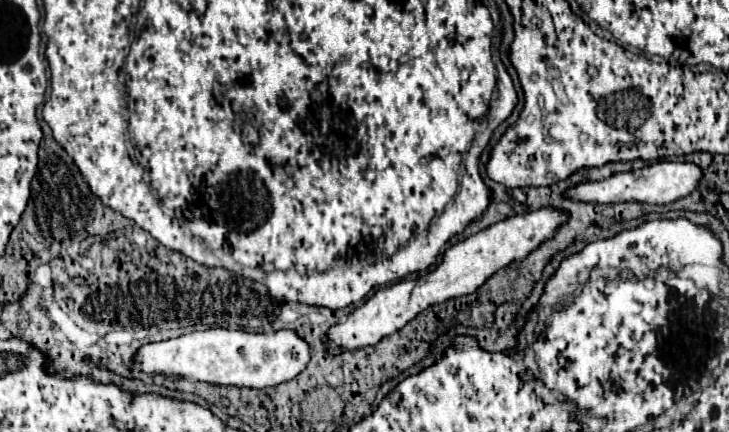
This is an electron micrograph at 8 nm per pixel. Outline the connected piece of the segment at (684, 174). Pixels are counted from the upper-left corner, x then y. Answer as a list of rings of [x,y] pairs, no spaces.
[[[658,161],[656,165],[630,171],[616,173],[604,181],[596,183],[580,183],[574,189],[568,189],[566,195],[576,201],[592,201],[592,203],[622,203],[622,201],[638,201],[638,203],[672,203],[680,197],[690,195],[702,179],[702,169],[696,163],[674,163],[674,161]]]

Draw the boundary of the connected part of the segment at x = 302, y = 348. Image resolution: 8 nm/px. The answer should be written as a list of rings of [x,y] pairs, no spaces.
[[[208,329],[186,333],[160,343],[142,345],[134,353],[130,369],[148,375],[162,373],[166,377],[184,377],[188,381],[202,381],[212,385],[264,389],[294,379],[306,367],[308,359],[310,353],[306,341],[302,341],[294,331],[248,333],[230,329]]]

